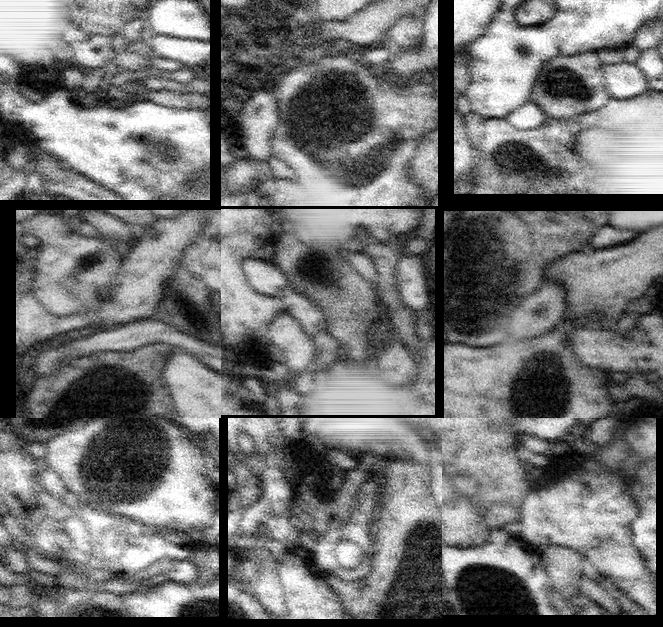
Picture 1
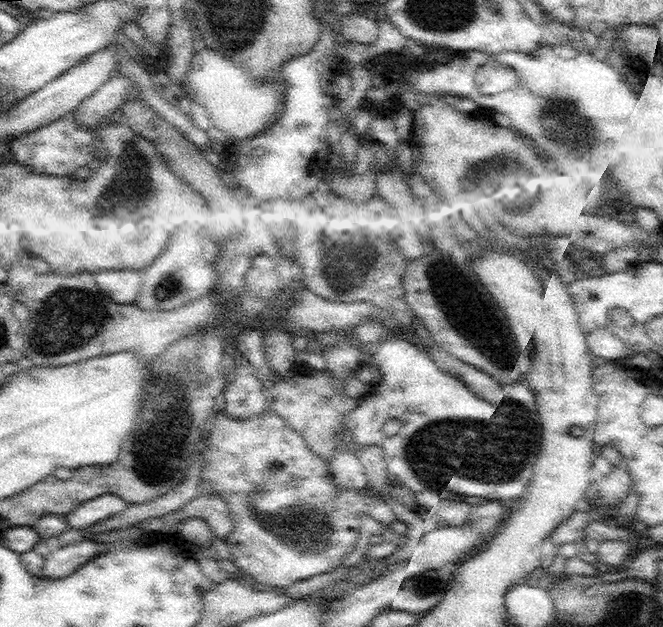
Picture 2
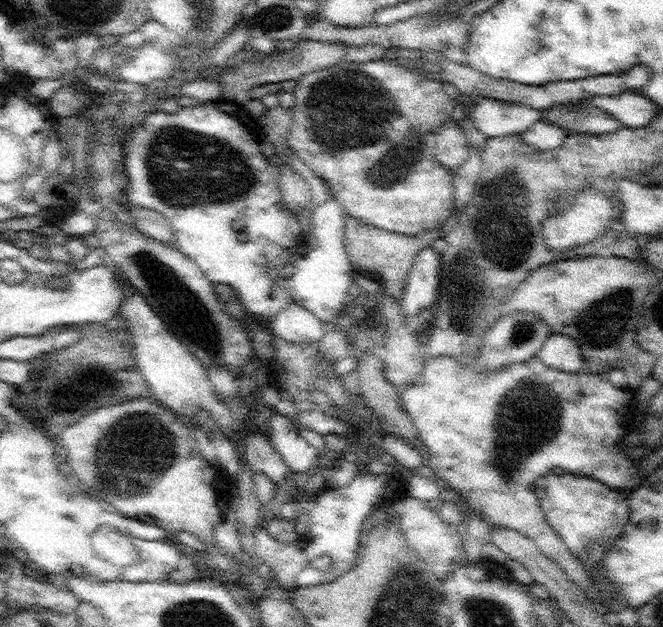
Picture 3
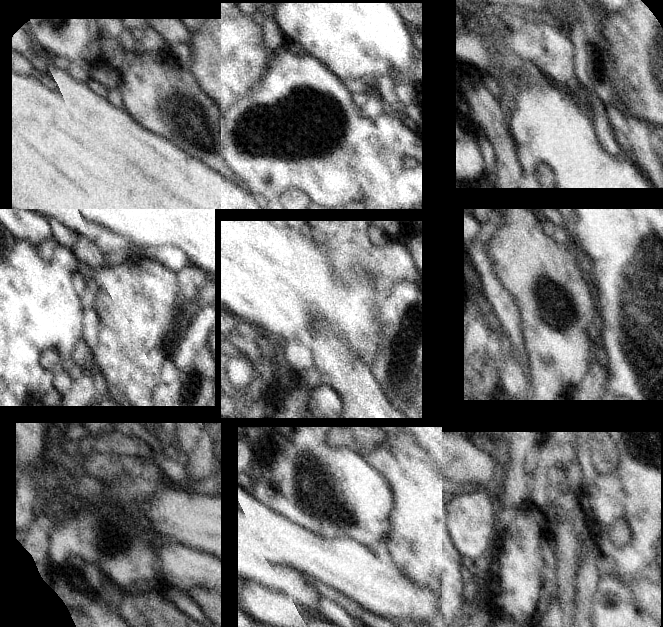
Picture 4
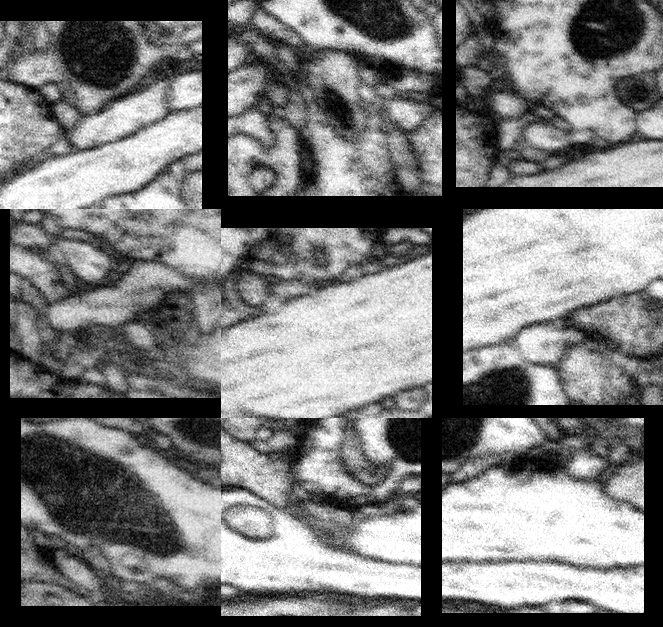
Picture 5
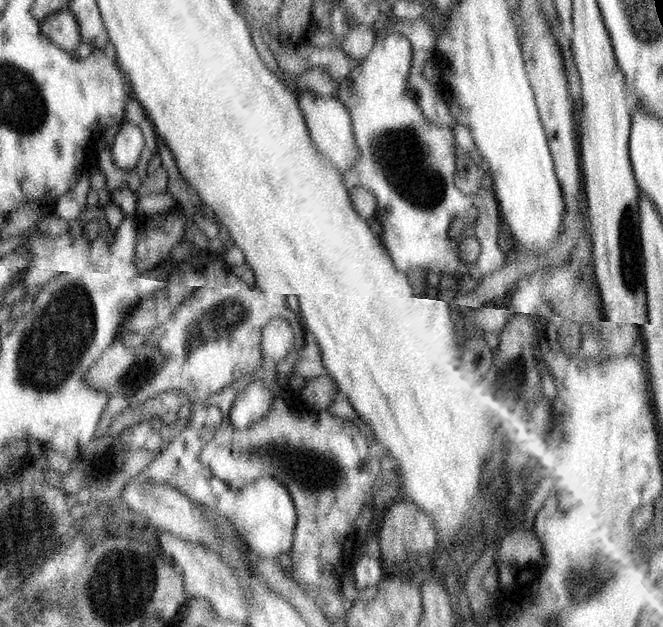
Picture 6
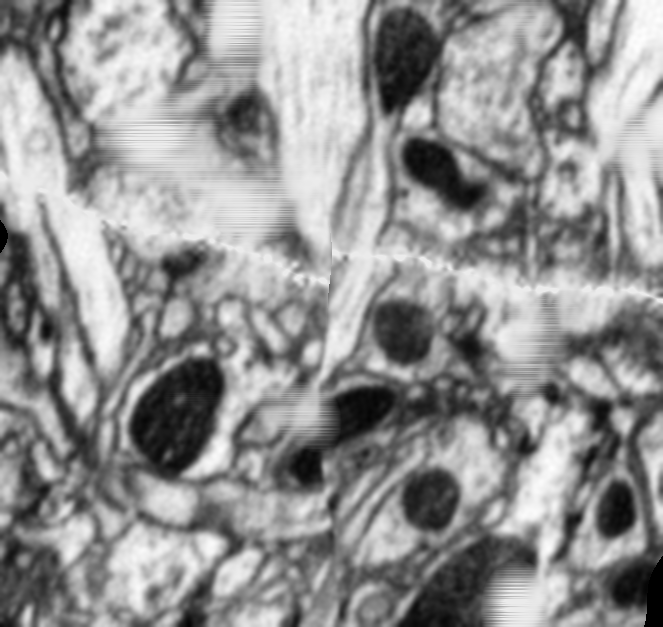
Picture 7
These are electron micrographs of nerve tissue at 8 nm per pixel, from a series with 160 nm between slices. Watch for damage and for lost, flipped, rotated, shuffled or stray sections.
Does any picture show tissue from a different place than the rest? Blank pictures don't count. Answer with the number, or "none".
none

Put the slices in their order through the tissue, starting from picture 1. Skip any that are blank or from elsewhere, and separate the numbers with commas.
1, 3, 2, 7, 4, 5, 6

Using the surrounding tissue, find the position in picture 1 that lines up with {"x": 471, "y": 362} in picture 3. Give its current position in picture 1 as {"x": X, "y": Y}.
{"x": 475, "y": 357}

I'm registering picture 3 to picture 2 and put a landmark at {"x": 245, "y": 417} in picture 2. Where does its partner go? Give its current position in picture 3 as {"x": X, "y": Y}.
{"x": 424, "y": 223}

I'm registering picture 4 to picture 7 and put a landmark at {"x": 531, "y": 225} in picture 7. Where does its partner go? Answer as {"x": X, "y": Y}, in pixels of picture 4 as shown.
{"x": 359, "y": 85}

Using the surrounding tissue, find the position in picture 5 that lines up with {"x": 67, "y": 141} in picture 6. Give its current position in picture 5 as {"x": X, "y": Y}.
{"x": 565, "y": 78}

